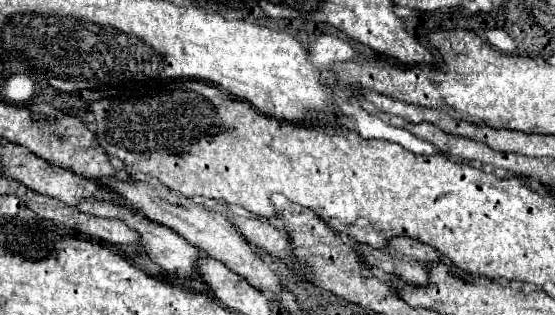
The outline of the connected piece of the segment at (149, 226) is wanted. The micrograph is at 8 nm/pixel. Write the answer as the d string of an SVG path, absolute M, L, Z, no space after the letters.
M87 199L85 203L79 203L77 205L79 211L83 213L91 213L91 215L97 215L97 217L113 217L113 219L121 219L123 223L127 223L133 231L137 231L139 239L141 239L141 247L143 251L151 257L153 263L161 265L163 269L167 271L173 271L181 277L191 277L191 275L197 275L195 273L195 261L197 261L197 247L193 247L191 243L187 243L185 239L181 239L181 235L177 235L175 231L171 231L169 227L165 225L159 225L147 217L143 217L139 211L135 211L133 207L127 207L127 205L119 205L119 203L97 203L97 199Z

